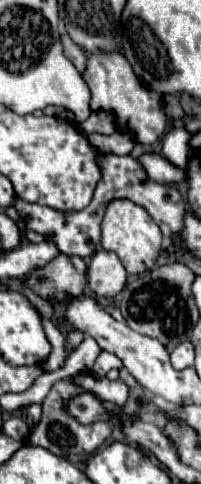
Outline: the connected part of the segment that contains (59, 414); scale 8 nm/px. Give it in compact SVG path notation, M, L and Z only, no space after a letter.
M66 376L66 378L62 378L60 382L56 382L56 384L52 386L50 394L48 394L48 396L44 398L44 402L42 402L42 418L40 418L40 422L32 428L32 432L30 432L30 436L28 436L26 442L28 442L30 446L46 448L46 450L50 450L52 454L62 456L62 458L72 458L72 456L86 458L88 454L92 454L94 450L98 450L98 448L104 444L104 440L112 434L114 426L118 424L118 418L120 418L120 414L122 414L122 408L116 406L116 404L112 404L112 402L102 400L102 402L104 402L104 410L108 412L108 418L106 418L106 420L96 420L96 422L92 422L92 424L80 424L72 414L68 414L66 404L68 404L72 398L76 398L76 396L80 396L80 394L84 394L84 392L88 392L88 390L84 390L82 386L78 386L78 384L74 382L74 376Z

